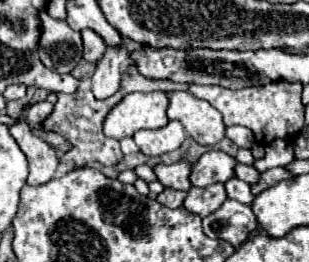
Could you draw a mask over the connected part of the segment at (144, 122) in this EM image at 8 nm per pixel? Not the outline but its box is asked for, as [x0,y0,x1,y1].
[103,92,169,140]

